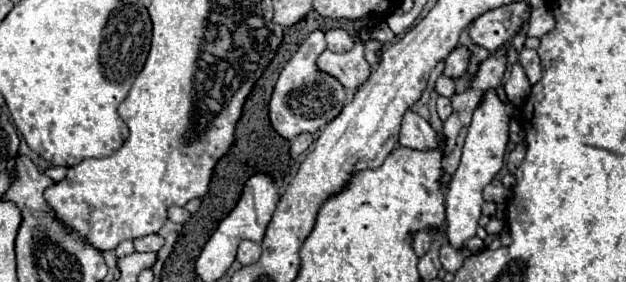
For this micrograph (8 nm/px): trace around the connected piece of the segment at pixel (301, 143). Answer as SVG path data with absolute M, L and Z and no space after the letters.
M304 132L304 134L298 134L296 138L294 138L294 142L292 142L292 148L290 148L290 154L292 154L292 158L296 158L296 156L300 156L302 152L306 152L308 150L308 146L314 142L314 136L312 134L308 134L308 132Z

